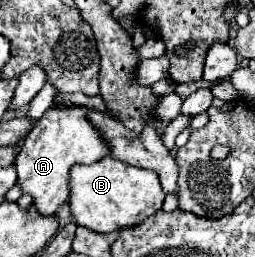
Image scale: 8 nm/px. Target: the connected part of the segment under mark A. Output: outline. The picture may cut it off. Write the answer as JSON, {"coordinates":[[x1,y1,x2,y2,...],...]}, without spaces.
{"coordinates":[[52,106,36,122,34,130,28,134,20,154,16,156,18,180,24,194,32,194,34,206,40,214,54,214,70,194,70,168,74,164,92,164,110,154,110,146,100,136,98,128,88,120,88,114,96,112,92,106]]}

